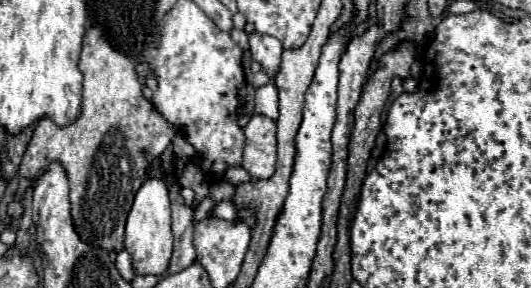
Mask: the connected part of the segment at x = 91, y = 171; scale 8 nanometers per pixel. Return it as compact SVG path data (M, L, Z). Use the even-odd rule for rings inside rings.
M93 24L83 38L83 52L79 60L79 70L85 76L83 84L83 104L79 118L69 126L57 126L51 118L41 118L33 130L33 138L27 144L23 162L19 166L19 194L37 180L39 172L51 162L61 160L71 184L71 216L75 222L75 230L89 244L101 246L105 250L123 250L123 234L125 220L133 206L133 198L147 180L147 170L155 158L159 158L169 142L177 136L177 130L155 110L155 106L143 98L141 84L135 76L135 62L115 50L105 38L105 30L99 24Z

